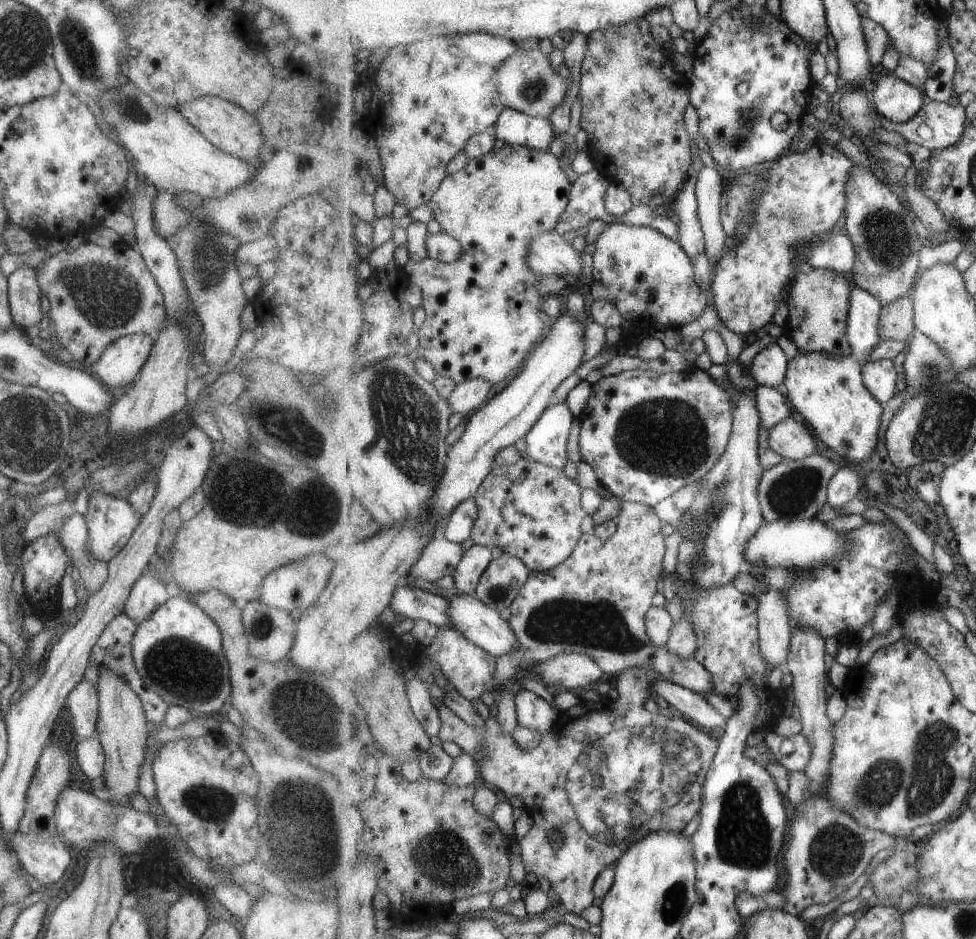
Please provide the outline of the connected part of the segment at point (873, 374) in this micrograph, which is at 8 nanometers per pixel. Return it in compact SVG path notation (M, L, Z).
M891 359L866 362L863 364L864 384L881 403L893 400L897 394L897 368Z

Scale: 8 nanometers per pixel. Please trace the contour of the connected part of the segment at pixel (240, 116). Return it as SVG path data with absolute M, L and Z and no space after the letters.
M202 95L184 101L175 110L218 150L243 161L258 162L257 149L264 143L264 140L255 116L248 114L230 101L218 98L216 95Z

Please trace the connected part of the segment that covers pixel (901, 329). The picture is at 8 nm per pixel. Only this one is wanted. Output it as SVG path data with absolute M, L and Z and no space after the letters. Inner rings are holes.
M913 294L897 298L893 303L884 306L880 319L882 339L907 341L916 331L916 310Z

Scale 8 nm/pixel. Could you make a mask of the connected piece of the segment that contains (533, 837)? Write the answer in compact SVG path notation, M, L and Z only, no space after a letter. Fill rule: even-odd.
M637 665L636 667L624 669L616 674L617 680L615 689L618 694L617 700L613 701L605 697L595 703L582 701L579 706L572 709L572 711L562 712L557 725L552 731L545 734L544 740L534 750L521 749L521 746L517 744L512 734L502 732L501 724L495 716L491 716L486 721L486 726L483 729L480 727L471 727L464 722L463 717L459 717L451 708L448 708L447 705L439 704L442 730L438 737L441 742L453 742L457 744L461 750L471 754L475 760L481 762L480 771L483 783L498 790L506 799L513 795L519 796L525 802L525 808L529 811L532 810L530 814L534 823L529 832L519 841L521 848L520 856L524 863L525 871L526 873L533 873L537 878L547 879L553 891L555 891L560 898L560 906L569 913L580 916L585 910L593 905L593 900L596 898L593 895L593 890L597 878L600 877L601 872L605 870L606 867L616 865L634 843L643 840L643 838L646 838L649 834L660 831L680 834L685 830L685 826L695 818L695 814L699 814L700 812L705 780L710 770L710 765L720 748L720 742L719 740L713 740L709 734L701 732L699 728L695 728L686 718L666 718L658 713L650 714L643 708L643 706L645 706L645 701L651 697L649 694L651 682L655 679L659 680L659 678L662 678L662 676L649 665ZM554 829L556 831L561 831L565 837L564 844L559 849L552 847L552 843L550 842L550 835L548 833Z

